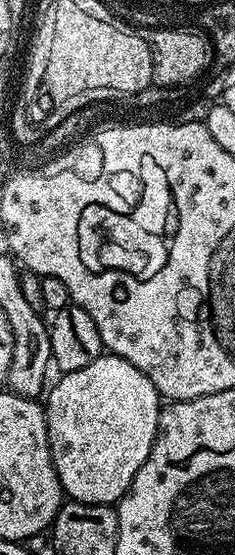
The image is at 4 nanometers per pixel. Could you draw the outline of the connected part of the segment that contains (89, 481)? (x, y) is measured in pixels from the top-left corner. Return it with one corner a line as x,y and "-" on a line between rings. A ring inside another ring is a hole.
102,354
90,366
82,366
82,370
65,372
59,377
56,385
46,392
44,413
48,423
48,441
52,451
52,465
56,477
64,487
65,497
77,504
115,505
134,482
134,474
146,462
150,450
154,446
154,438
159,430
158,418
162,407
160,392
138,370
138,366
130,366
126,358
118,358
111,354

